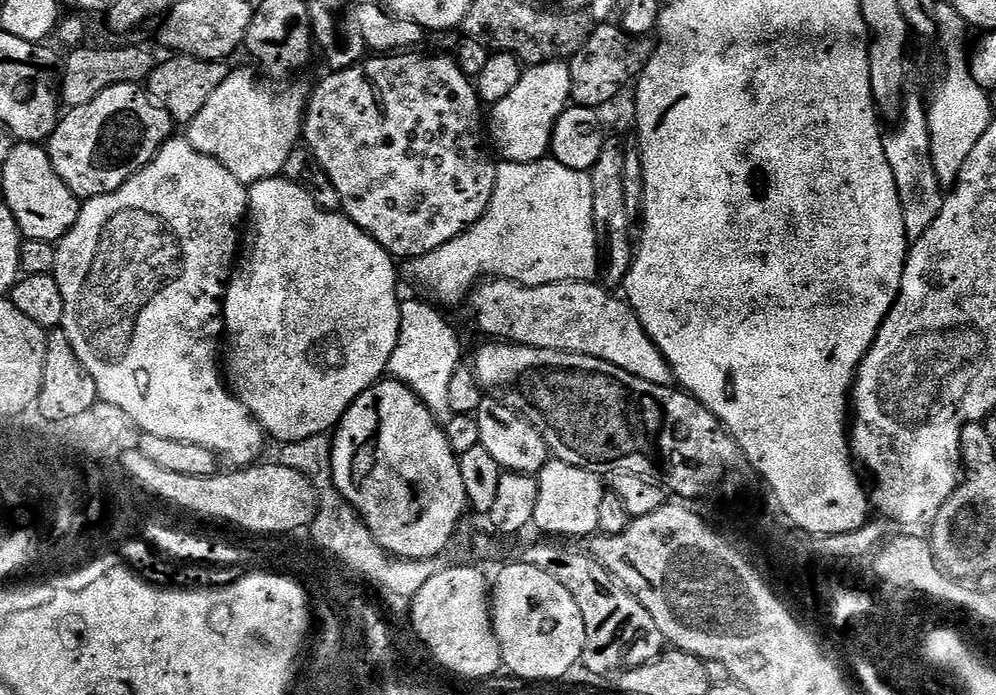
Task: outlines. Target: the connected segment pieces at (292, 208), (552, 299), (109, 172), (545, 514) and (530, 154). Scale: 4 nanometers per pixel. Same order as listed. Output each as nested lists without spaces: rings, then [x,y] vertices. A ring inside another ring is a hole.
[[[283,178],[260,180],[257,184],[253,184],[248,188],[247,219],[250,221],[250,224],[252,220],[252,245],[248,248],[248,257],[246,257],[244,261],[241,259],[239,263],[235,265],[234,271],[231,273],[230,279],[224,289],[224,298],[222,301],[222,328],[223,331],[227,333],[226,348],[228,344],[228,368],[226,364],[226,380],[230,385],[231,391],[235,393],[242,402],[242,406],[248,408],[248,415],[259,422],[261,428],[264,429],[265,433],[267,433],[271,439],[273,436],[274,439],[280,440],[279,442],[283,442],[284,444],[295,444],[298,440],[305,440],[310,436],[318,436],[327,433],[329,430],[335,429],[336,425],[340,423],[340,417],[348,411],[348,407],[350,407],[367,388],[371,388],[377,380],[381,379],[381,377],[385,375],[388,363],[391,360],[391,355],[394,354],[395,344],[398,342],[399,338],[399,312],[402,300],[400,296],[396,297],[396,268],[392,265],[395,263],[393,257],[389,256],[388,251],[386,251],[378,241],[376,241],[372,236],[365,234],[364,231],[352,220],[349,220],[347,216],[341,214],[339,211],[328,212],[325,208],[318,207],[314,202],[314,198],[310,198],[310,194],[306,194],[306,190],[302,190],[298,185],[291,184],[288,180]]]
[[[488,278],[471,289],[466,305],[472,311],[473,322],[488,335],[485,337],[525,344],[528,348],[586,354],[610,362],[610,366],[618,366],[618,370],[626,370],[626,374],[634,374],[634,378],[671,385],[672,367],[648,337],[631,306],[617,296],[607,287],[587,280],[527,288],[513,280]]]
[[[115,84],[102,90],[98,98],[86,102],[86,106],[68,108],[59,117],[56,128],[46,141],[46,147],[58,178],[70,186],[77,198],[86,201],[93,196],[118,190],[135,172],[147,166],[156,157],[156,151],[173,135],[172,128],[172,115],[156,103],[140,84]]]
[[[555,458],[549,459],[548,463],[540,469],[535,477],[536,481],[536,505],[532,514],[532,524],[540,527],[542,531],[549,532],[552,538],[568,538],[564,536],[584,536],[588,538],[597,531],[599,524],[599,506],[606,494],[606,484],[603,479],[599,480],[595,471],[570,466],[566,462]]]
[[[549,60],[547,64],[534,64],[525,67],[520,73],[518,86],[502,98],[491,109],[492,128],[490,124],[490,140],[496,143],[495,151],[501,152],[503,159],[507,162],[534,162],[543,160],[549,155],[552,146],[552,128],[556,125],[556,119],[562,115],[565,108],[569,107],[572,99],[572,79],[568,64],[560,60]]]

